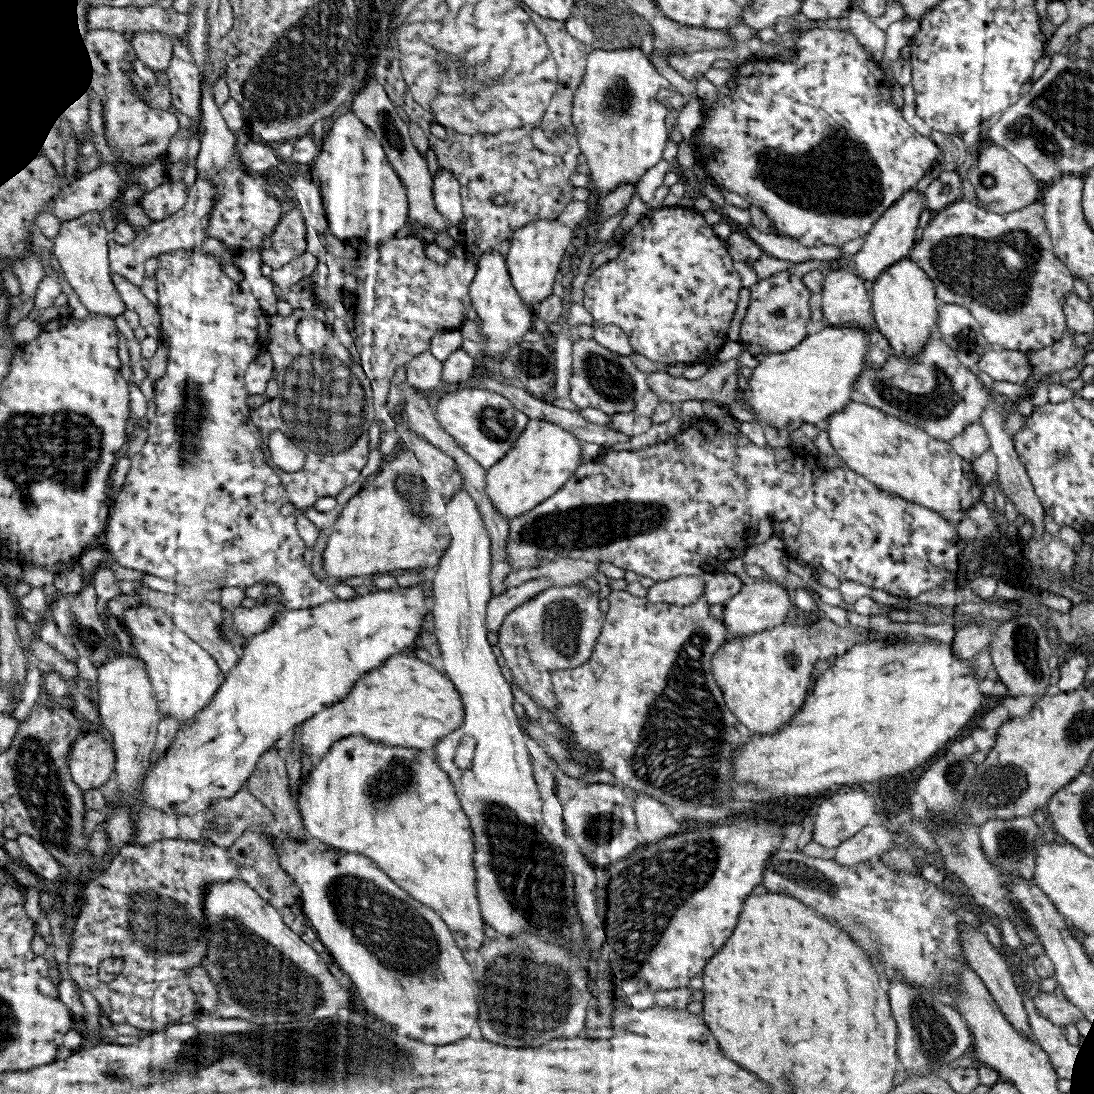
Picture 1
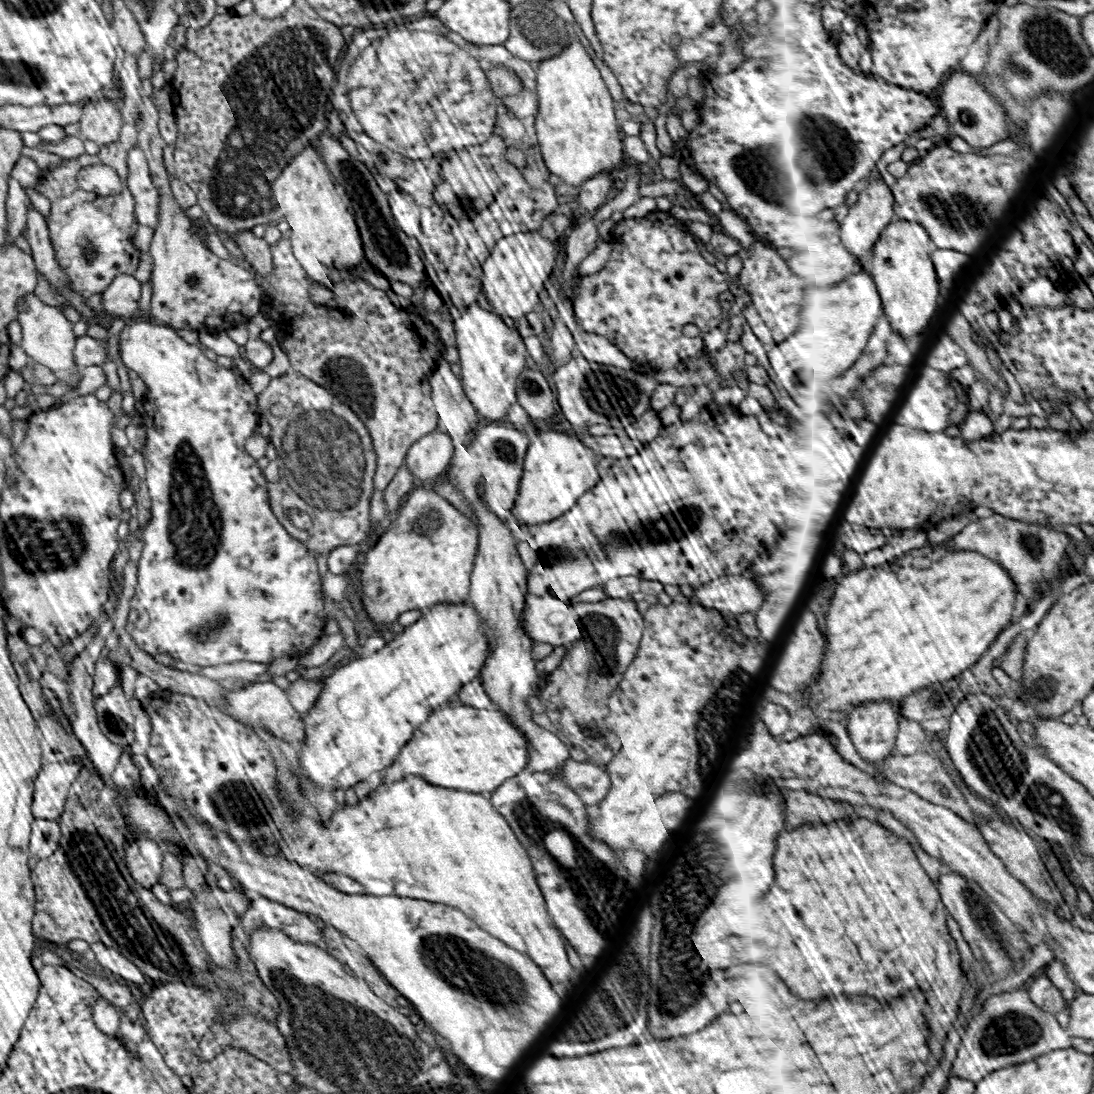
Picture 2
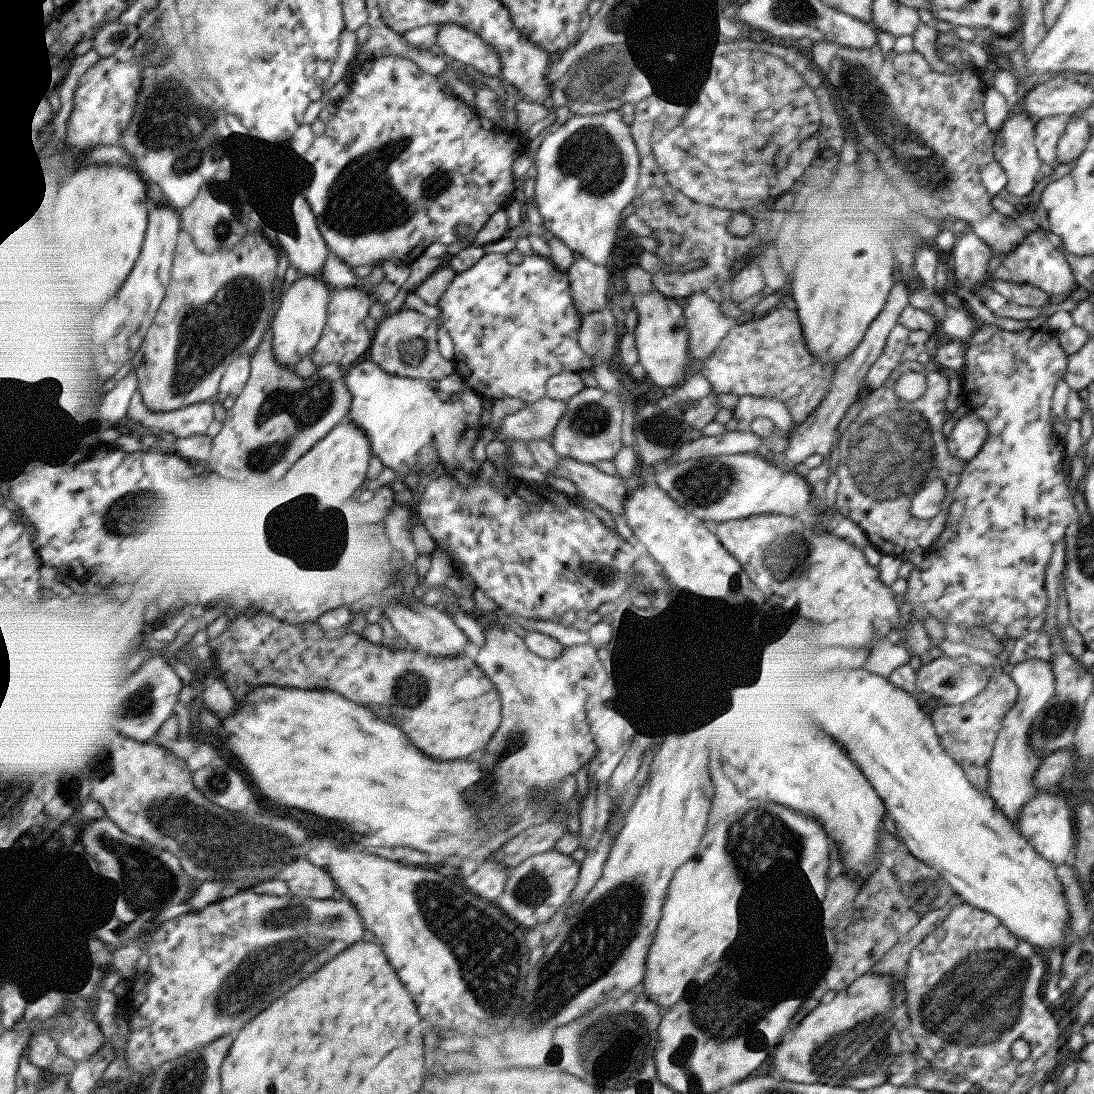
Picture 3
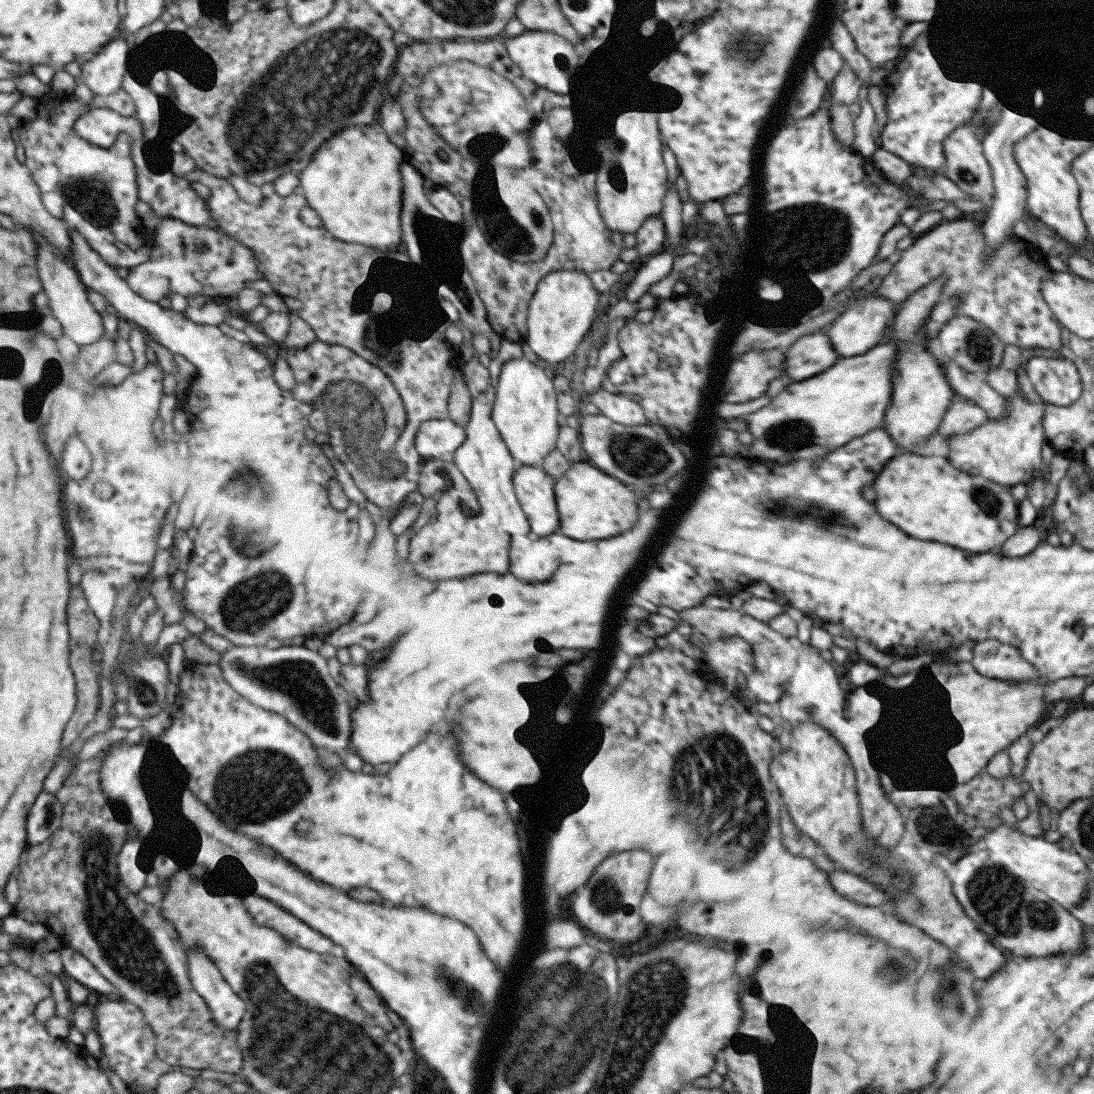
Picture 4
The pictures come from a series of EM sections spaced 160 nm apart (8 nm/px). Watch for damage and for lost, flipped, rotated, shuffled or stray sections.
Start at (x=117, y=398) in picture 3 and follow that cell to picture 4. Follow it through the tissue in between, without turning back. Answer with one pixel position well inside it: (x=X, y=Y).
(x=1082, y=306)

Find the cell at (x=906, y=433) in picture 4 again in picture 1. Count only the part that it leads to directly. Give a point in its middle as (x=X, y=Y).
(x=903, y=309)

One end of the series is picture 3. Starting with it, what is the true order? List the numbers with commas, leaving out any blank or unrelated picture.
3, 1, 2, 4

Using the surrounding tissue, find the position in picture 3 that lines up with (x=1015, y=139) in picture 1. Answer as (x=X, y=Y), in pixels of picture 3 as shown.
(x=210, y=147)

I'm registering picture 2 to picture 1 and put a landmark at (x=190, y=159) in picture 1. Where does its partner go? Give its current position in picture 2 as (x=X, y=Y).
(x=149, y=240)

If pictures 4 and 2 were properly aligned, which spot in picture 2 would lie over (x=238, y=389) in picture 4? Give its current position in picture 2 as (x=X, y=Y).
(x=190, y=404)

